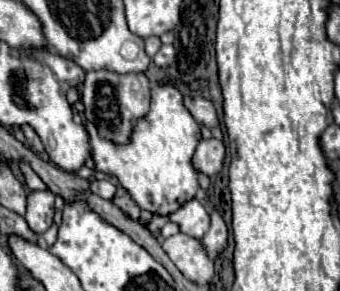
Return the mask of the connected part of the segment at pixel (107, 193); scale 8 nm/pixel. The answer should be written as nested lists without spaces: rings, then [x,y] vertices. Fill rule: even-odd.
[[[93,181],[91,185],[89,185],[89,191],[91,193],[95,193],[95,195],[99,195],[99,197],[103,197],[103,199],[113,199],[115,197],[115,191],[117,191],[117,187],[111,183],[111,181]]]

